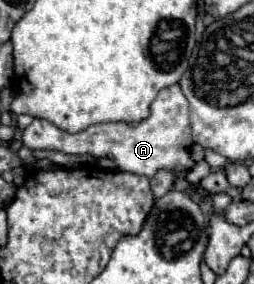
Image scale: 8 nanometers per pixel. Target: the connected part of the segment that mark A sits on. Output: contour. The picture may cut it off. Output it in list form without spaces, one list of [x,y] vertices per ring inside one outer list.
[[[170,85],[162,89],[150,105],[150,115],[136,127],[128,123],[102,123],[92,125],[80,133],[66,133],[52,125],[46,119],[34,119],[22,135],[24,147],[36,149],[54,149],[70,155],[92,155],[94,159],[110,159],[116,169],[130,171],[152,179],[160,169],[172,171],[174,175],[186,173],[194,167],[190,157],[190,119],[188,119],[188,99],[184,97],[180,85]]]

